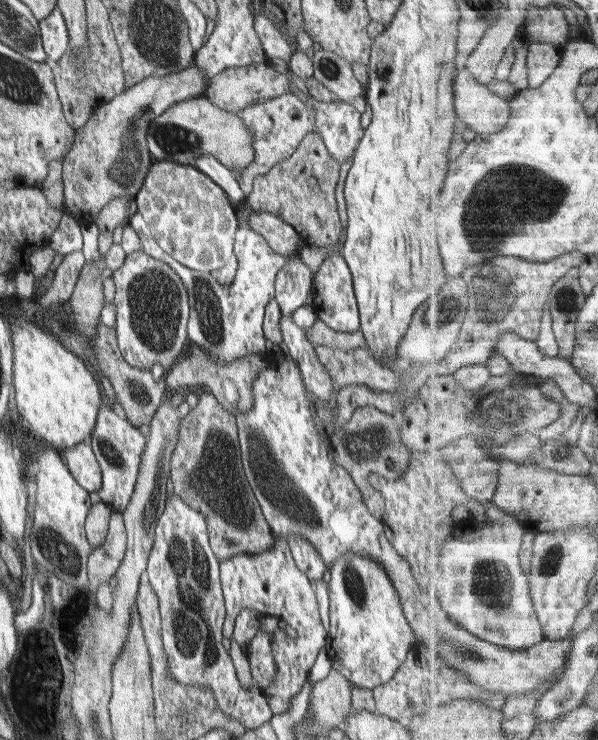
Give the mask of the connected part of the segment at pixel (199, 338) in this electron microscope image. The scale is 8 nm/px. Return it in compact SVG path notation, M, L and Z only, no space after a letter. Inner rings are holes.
M250 208L238 210L239 228L235 234L233 252L237 258L237 273L229 285L221 285L210 272L200 272L179 264L167 255L163 248L150 236L146 220L134 215L128 224L138 233L142 250L148 256L173 268L188 291L189 322L187 337L192 344L202 347L219 363L227 363L245 354L264 354L266 350L263 320L265 308L275 298L276 275L286 263L286 257L274 252L274 249L260 234L252 230L248 217L252 217Z

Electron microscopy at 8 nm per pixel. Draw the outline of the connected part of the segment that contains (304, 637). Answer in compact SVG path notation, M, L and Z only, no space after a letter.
M274 534L274 538L273 546L260 554L235 554L219 561L226 611L223 637L232 637L234 621L242 612L242 608L258 610L262 616L276 616L296 630L298 635L295 638L278 630L273 633L278 642L278 652L274 652L273 656L276 677L263 692L272 714L286 714L292 706L292 698L300 693L321 650L327 646L327 632L320 619L314 584L295 565L287 539L279 538L277 534Z

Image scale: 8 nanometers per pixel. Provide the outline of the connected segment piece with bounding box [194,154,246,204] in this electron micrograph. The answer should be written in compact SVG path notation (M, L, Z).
M205 154L194 162L194 168L210 177L228 196L231 203L239 203L246 199L246 194L240 189L233 172L224 166L215 156Z

